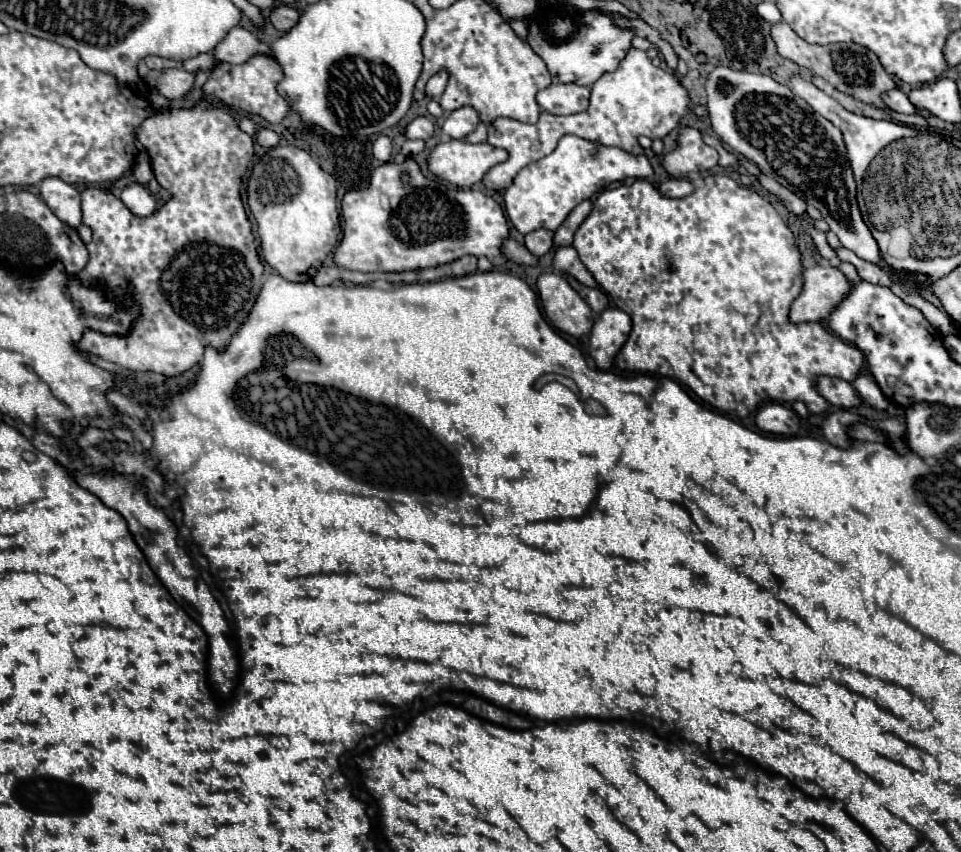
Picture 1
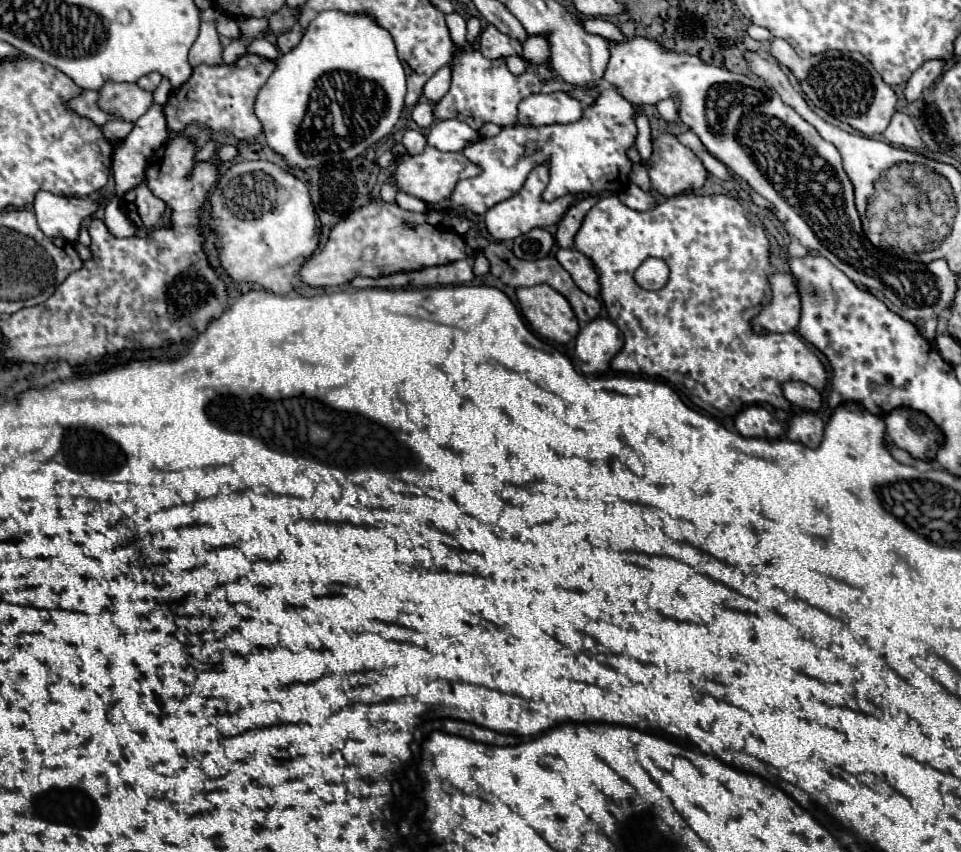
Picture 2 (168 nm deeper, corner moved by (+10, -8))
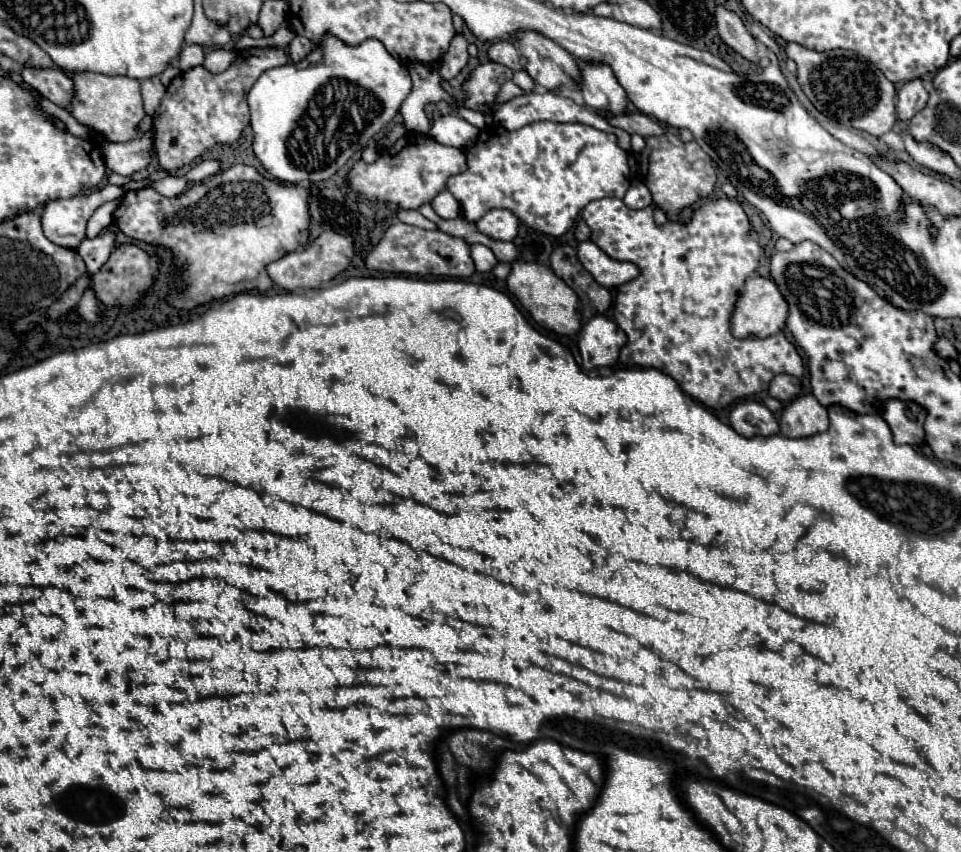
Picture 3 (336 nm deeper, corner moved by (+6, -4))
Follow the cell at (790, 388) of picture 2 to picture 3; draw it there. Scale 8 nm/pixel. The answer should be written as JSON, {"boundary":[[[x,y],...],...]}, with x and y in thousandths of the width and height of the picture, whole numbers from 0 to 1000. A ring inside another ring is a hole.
{"boundary":[[[810,439],[807,444],[803,444],[799,453],[799,462],[812,472],[822,472],[832,462],[832,446],[828,441]]]}

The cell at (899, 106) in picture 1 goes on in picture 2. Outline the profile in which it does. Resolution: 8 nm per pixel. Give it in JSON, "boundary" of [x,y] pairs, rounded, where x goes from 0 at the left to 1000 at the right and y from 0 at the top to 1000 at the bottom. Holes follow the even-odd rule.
{"boundary":[[[930,131],[920,160],[926,169],[934,169],[934,171],[945,174],[945,176],[955,176],[959,169],[949,138],[945,134],[939,134],[939,131]]]}

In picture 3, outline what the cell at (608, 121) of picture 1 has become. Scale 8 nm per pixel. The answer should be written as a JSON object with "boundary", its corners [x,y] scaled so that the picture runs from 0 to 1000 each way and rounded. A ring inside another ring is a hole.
{"boundary":[[[558,143],[533,155],[522,148],[508,148],[497,157],[497,167],[485,178],[485,185],[487,200],[466,211],[466,223],[477,235],[483,258],[495,261],[504,254],[504,249],[524,244],[537,251],[537,256],[552,270],[570,277],[585,277],[597,268],[606,244],[616,235],[649,232],[656,218],[653,181],[643,171],[641,160],[608,146]]]}

